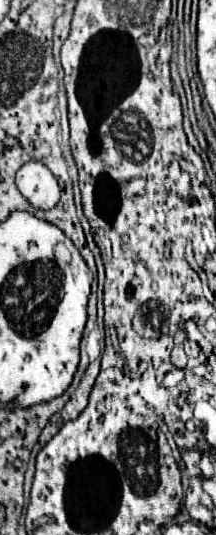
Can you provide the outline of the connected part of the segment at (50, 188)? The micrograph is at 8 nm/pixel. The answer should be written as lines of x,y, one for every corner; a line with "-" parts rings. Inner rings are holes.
28,161
16,173
16,187
38,209
52,209
60,201
60,187
52,171
40,161

